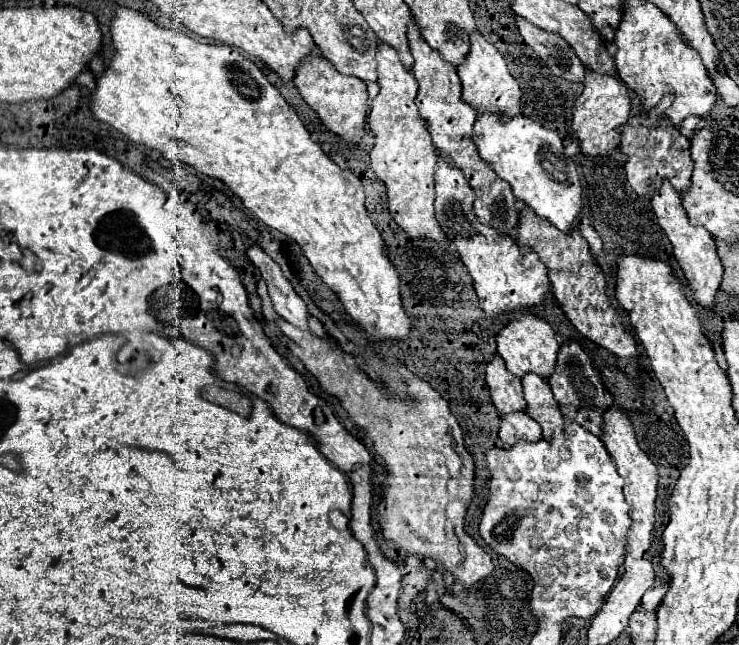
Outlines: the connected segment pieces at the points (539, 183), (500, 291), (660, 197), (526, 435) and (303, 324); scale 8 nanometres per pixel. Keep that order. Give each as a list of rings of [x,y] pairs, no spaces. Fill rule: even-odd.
[[[479,115],[473,131],[473,141],[481,159],[497,173],[499,179],[511,185],[515,199],[521,199],[539,217],[549,219],[563,233],[571,233],[577,227],[583,209],[579,173],[575,163],[565,157],[563,143],[557,133],[523,115],[513,119]]]
[[[437,153],[437,157],[439,157],[439,167],[435,175],[437,221],[441,223],[443,231],[457,247],[461,261],[469,269],[469,275],[473,279],[473,289],[479,297],[481,309],[491,317],[497,317],[499,313],[545,305],[547,293],[549,293],[547,267],[539,261],[535,253],[523,255],[519,245],[511,237],[501,235],[491,227],[479,223],[473,211],[473,201],[475,201],[473,189],[465,183],[461,171],[451,167],[443,155]]]
[[[663,183],[663,187],[659,191],[655,191],[655,195],[651,197],[651,205],[653,211],[657,215],[659,227],[665,231],[667,239],[673,245],[673,255],[687,279],[687,287],[691,289],[693,301],[705,309],[709,309],[709,313],[713,315],[713,305],[715,305],[715,295],[719,291],[719,283],[723,277],[723,265],[717,257],[715,251],[715,241],[711,239],[709,231],[705,231],[703,227],[693,227],[691,223],[687,223],[687,215],[681,203],[681,197],[677,191],[673,191],[671,183]]]
[[[517,411],[513,415],[503,415],[501,417],[501,429],[499,429],[499,439],[511,447],[517,441],[541,441],[541,427],[537,421],[529,419],[529,415],[525,411]]]
[[[257,245],[251,247],[247,251],[249,259],[253,261],[253,265],[261,271],[261,277],[265,279],[269,297],[275,305],[275,311],[285,317],[291,325],[299,327],[301,331],[309,331],[309,323],[307,323],[307,307],[303,303],[303,299],[293,291],[291,283],[283,277],[279,265]]]

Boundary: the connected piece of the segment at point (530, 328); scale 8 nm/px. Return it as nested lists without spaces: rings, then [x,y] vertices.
[[[533,313],[521,315],[517,321],[511,321],[507,327],[503,327],[497,335],[497,353],[505,361],[507,371],[511,371],[517,377],[523,377],[527,373],[537,373],[541,379],[549,379],[553,375],[559,343],[555,339],[555,333],[549,323],[535,317]]]

